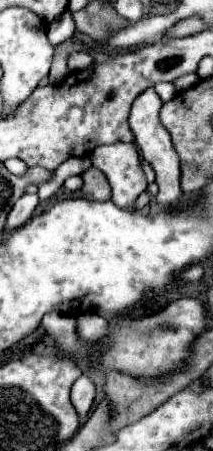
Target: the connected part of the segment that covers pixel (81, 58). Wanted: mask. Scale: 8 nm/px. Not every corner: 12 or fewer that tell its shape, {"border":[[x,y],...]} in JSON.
{"border":[[87,52],[69,56],[69,70],[85,70],[93,64]]}

